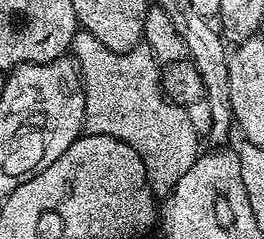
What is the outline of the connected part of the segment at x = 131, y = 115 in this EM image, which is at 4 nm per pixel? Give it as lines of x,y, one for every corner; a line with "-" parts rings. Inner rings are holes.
76,32
71,41
70,52
77,62
83,78
85,95
84,130
124,141
145,163
151,191
156,198
166,198
177,187
181,175
193,167
201,152
201,139
189,123
186,108
175,105
163,96
159,85
160,62
155,60
150,49
136,47
124,53
109,51
93,35

